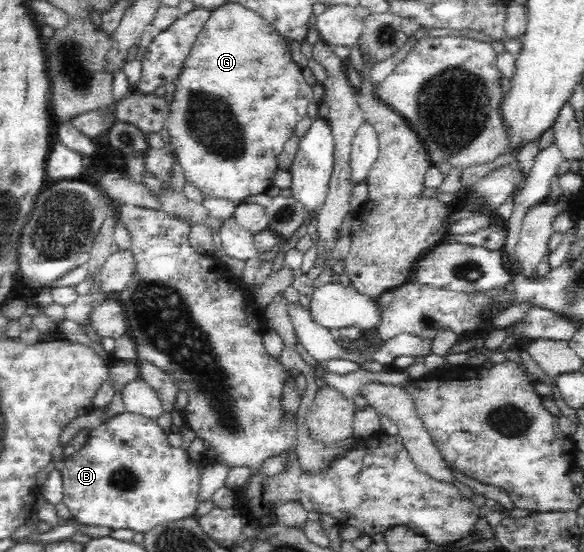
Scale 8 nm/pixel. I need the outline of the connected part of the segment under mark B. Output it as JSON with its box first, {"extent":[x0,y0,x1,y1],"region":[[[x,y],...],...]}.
{"extent":[60,411,202,533],"region":[[[127,411],[115,416],[107,416],[99,426],[90,430],[86,443],[81,447],[81,450],[66,458],[64,467],[60,471],[63,475],[64,496],[62,502],[69,508],[73,518],[87,526],[104,526],[111,529],[130,528],[135,530],[136,533],[144,533],[158,524],[163,524],[163,522],[179,520],[187,516],[193,517],[198,507],[197,502],[199,500],[197,500],[197,496],[201,492],[202,468],[191,461],[187,451],[182,447],[173,448],[169,444],[167,435],[157,424],[155,418],[145,418],[139,414],[131,414]]]}

